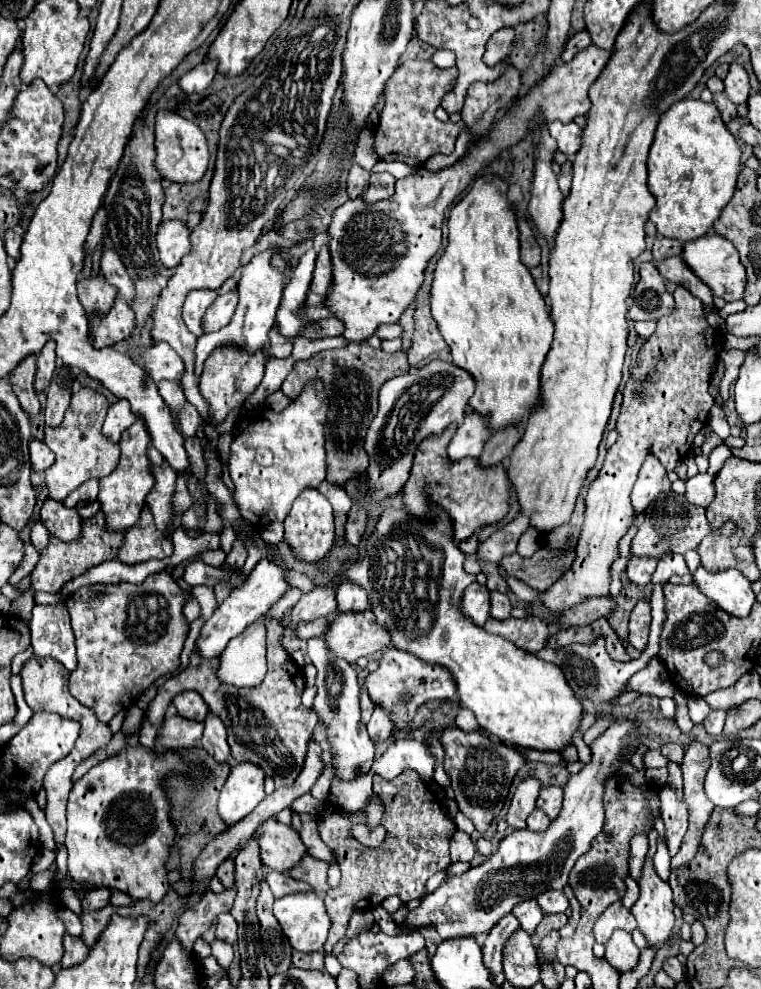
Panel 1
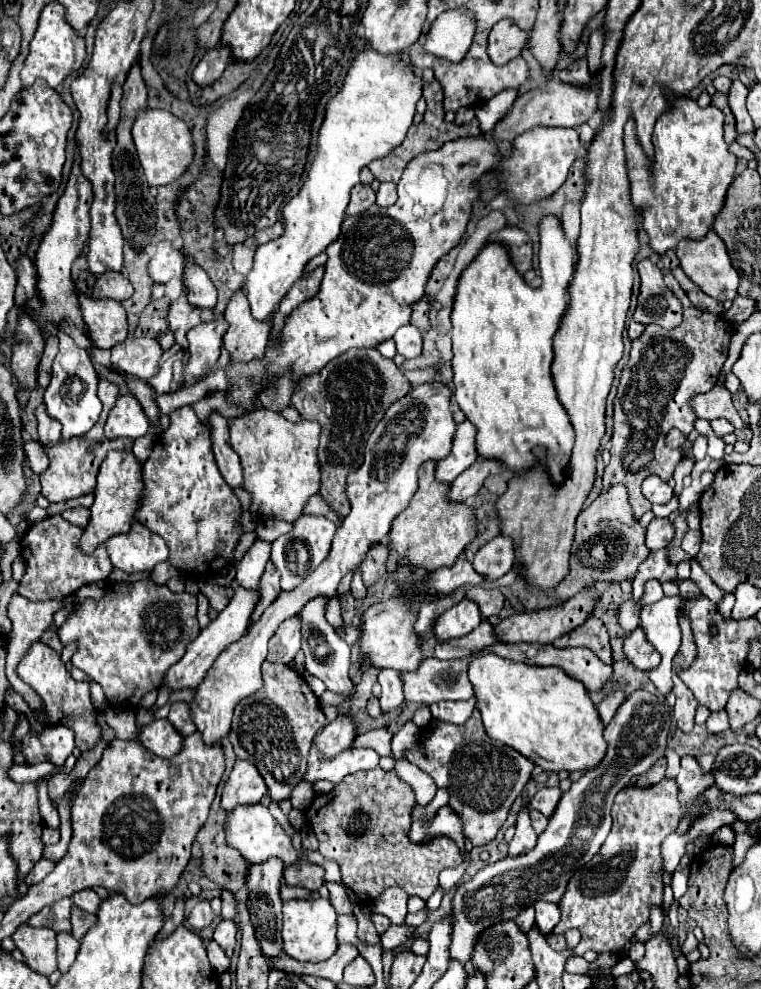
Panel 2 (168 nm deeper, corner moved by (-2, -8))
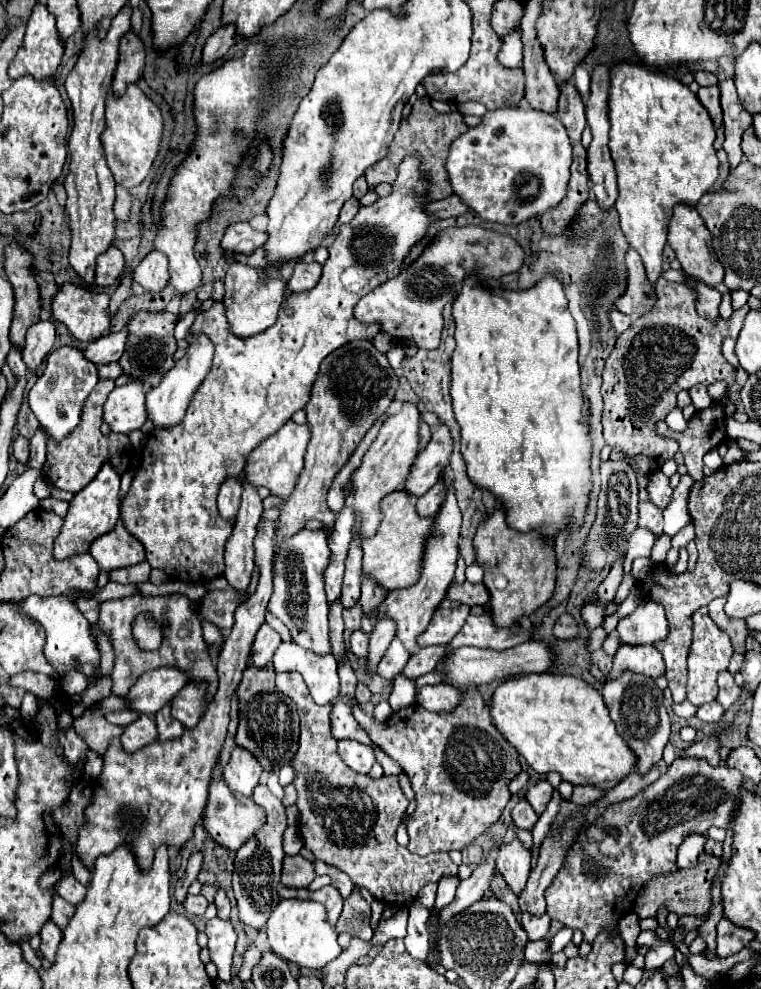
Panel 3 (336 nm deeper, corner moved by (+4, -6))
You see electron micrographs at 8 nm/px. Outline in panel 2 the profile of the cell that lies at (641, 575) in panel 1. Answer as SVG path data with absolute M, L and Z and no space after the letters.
M612 486L606 494L596 498L588 508L584 508L576 520L576 538L572 544L570 556L570 572L568 576L554 588L558 600L570 600L582 588L592 582L624 582L634 580L638 574L638 566L648 558L650 550L644 544L646 530L634 520L628 500L626 488Z

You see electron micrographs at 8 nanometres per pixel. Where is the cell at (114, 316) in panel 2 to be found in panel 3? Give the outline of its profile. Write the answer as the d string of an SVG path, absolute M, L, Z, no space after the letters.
M64 282L52 298L52 316L82 342L108 332L110 316L106 308L108 294L92 292L72 282Z

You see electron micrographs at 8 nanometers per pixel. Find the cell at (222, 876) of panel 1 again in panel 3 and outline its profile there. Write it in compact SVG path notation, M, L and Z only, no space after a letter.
M218 890L218 892L216 892L214 904L216 904L216 908L218 908L218 916L220 916L220 918L228 918L228 916L230 916L230 900L228 900L228 896L224 894L224 890Z

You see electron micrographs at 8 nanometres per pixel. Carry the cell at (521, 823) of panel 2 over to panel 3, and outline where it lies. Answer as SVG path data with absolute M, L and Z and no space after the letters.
M518 840L504 846L498 858L498 872L504 876L508 888L520 896L530 874L530 850L524 850Z

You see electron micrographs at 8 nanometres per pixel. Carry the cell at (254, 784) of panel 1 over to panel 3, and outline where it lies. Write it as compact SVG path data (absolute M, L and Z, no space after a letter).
M236 746L232 750L232 758L224 768L224 780L232 792L240 792L244 796L250 796L254 786L258 784L262 774L262 766L256 760L252 752L246 748Z

